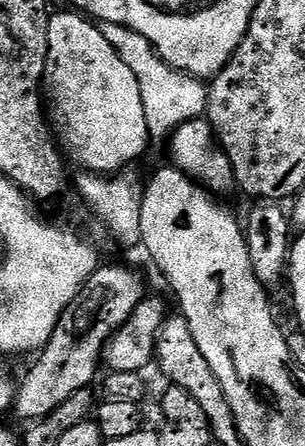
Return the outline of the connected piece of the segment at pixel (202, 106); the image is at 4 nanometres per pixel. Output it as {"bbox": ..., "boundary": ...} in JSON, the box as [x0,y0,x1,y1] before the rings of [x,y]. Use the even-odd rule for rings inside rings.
{"bbox":[100,22,209,142],"boundary":[[[100,22],[103,39],[111,43],[115,55],[131,67],[131,72],[139,83],[139,95],[143,95],[143,115],[147,115],[149,136],[154,142],[164,142],[173,130],[184,121],[196,121],[206,112],[209,103],[209,90],[200,76],[184,73],[171,67],[155,51],[139,31],[131,31],[119,23]],[[202,81],[202,82],[201,82]]]}

